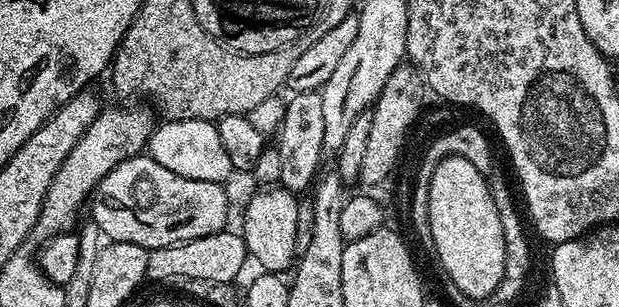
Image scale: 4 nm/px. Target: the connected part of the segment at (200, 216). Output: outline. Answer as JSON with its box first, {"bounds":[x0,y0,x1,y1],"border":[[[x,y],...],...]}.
{"bounds":[92,154,230,250],"border":[[[139,154],[116,165],[107,174],[92,193],[94,204],[93,223],[107,241],[132,242],[149,250],[179,244],[192,238],[204,238],[216,234],[227,227],[226,219],[230,216],[230,200],[226,197],[227,189],[216,182],[200,182],[192,178],[180,178],[160,166],[149,154]]]}

